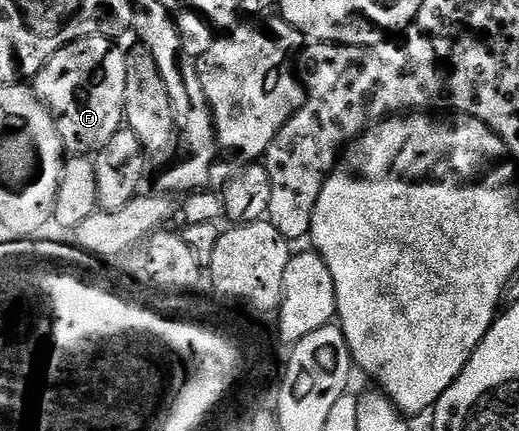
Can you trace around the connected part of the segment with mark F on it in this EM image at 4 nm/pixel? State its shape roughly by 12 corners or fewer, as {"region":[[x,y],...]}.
{"region":[[64,46],[32,81],[75,156],[124,126],[126,52]]}

